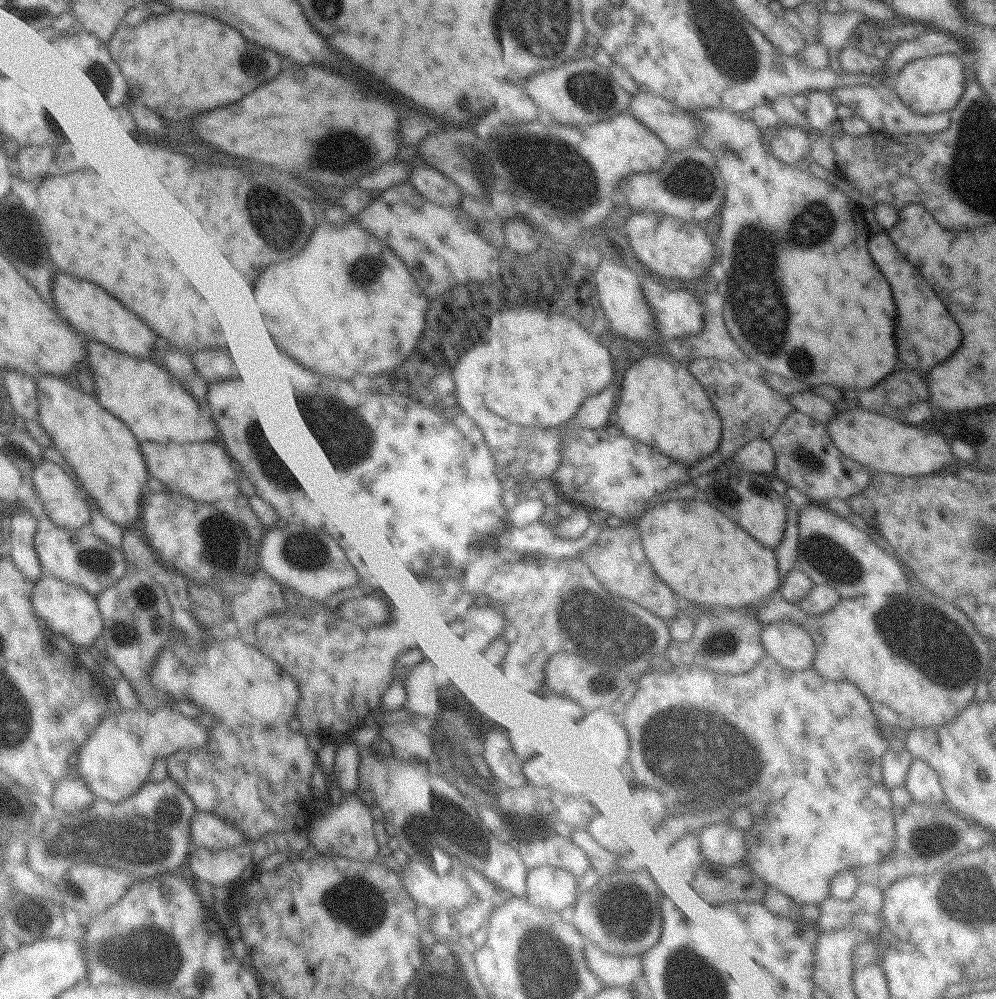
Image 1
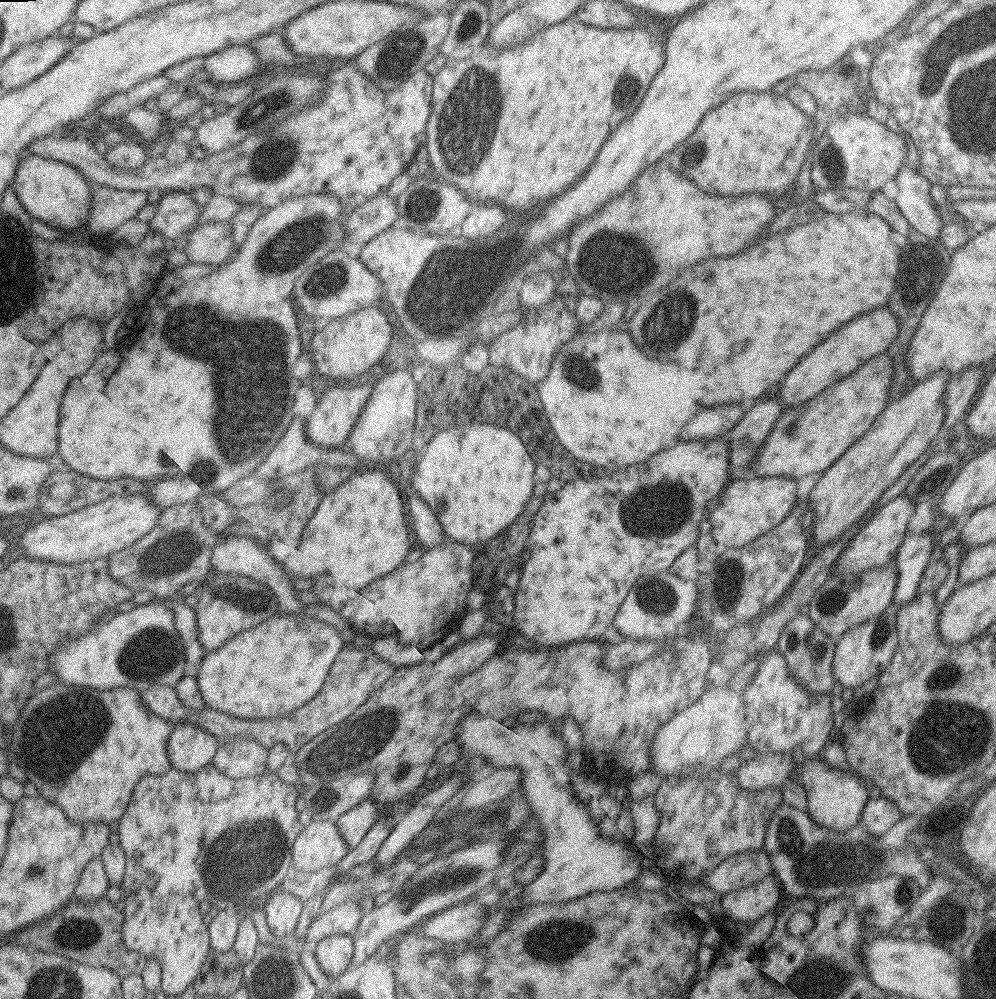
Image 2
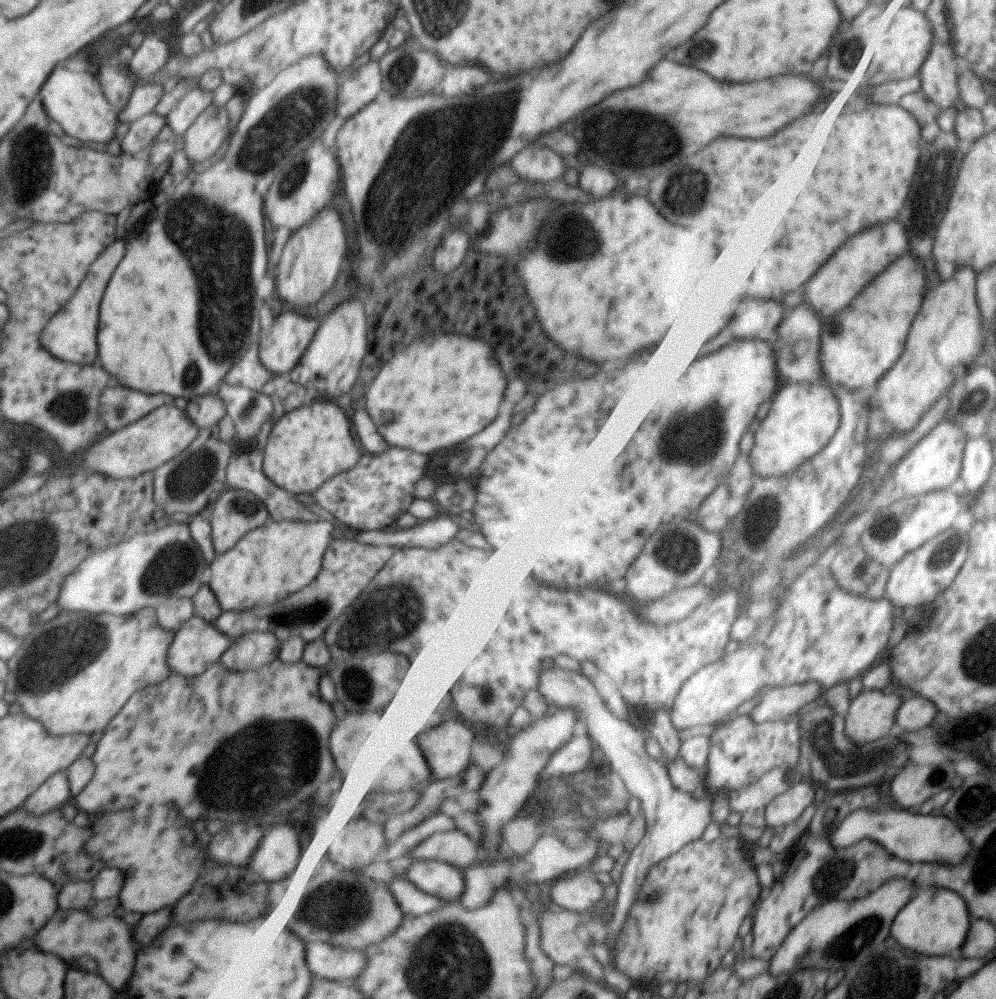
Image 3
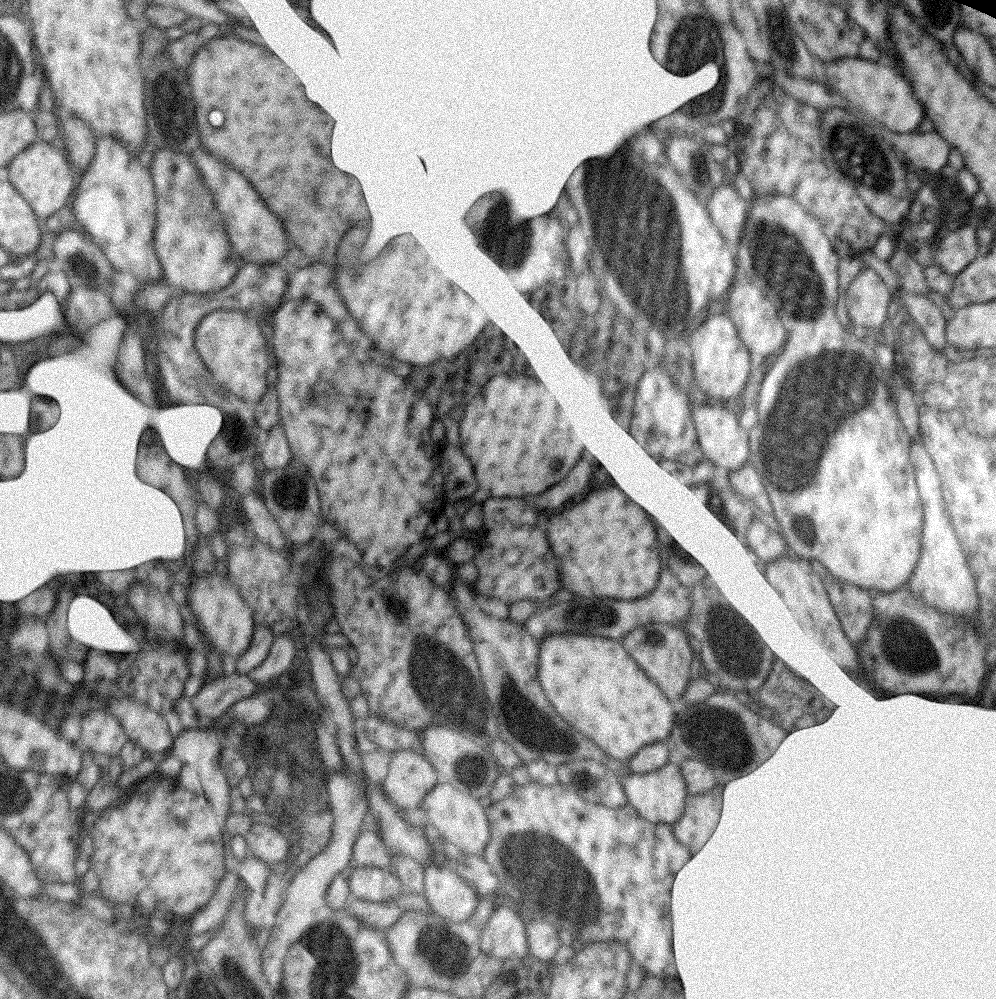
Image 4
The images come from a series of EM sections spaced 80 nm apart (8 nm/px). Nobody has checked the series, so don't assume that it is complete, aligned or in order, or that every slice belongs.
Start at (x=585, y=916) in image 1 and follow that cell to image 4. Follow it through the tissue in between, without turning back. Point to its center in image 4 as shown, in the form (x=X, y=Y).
(x=442, y=955)

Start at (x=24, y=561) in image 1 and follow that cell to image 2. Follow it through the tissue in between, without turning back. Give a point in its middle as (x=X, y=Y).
(x=912, y=557)

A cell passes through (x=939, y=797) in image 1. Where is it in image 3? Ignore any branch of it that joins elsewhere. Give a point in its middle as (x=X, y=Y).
(x=52, y=793)

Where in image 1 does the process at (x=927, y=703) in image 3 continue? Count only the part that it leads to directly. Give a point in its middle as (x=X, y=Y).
(x=74, y=794)

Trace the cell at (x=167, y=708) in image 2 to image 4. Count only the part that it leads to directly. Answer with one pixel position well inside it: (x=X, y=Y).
(x=698, y=776)

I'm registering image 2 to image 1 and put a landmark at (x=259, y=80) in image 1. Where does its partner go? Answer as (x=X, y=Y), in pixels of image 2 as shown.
(x=685, y=175)

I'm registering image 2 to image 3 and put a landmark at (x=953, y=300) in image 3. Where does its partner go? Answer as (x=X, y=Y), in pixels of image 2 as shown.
(x=927, y=385)

